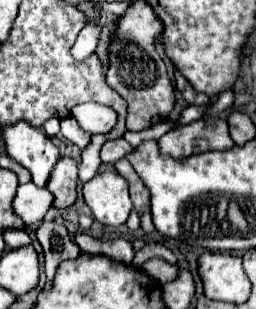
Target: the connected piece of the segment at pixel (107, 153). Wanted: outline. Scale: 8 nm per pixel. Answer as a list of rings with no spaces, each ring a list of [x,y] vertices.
[[[109,139],[101,147],[101,161],[105,165],[113,165],[115,161],[123,159],[125,153],[129,153],[129,151],[133,151],[133,147],[125,139]]]

